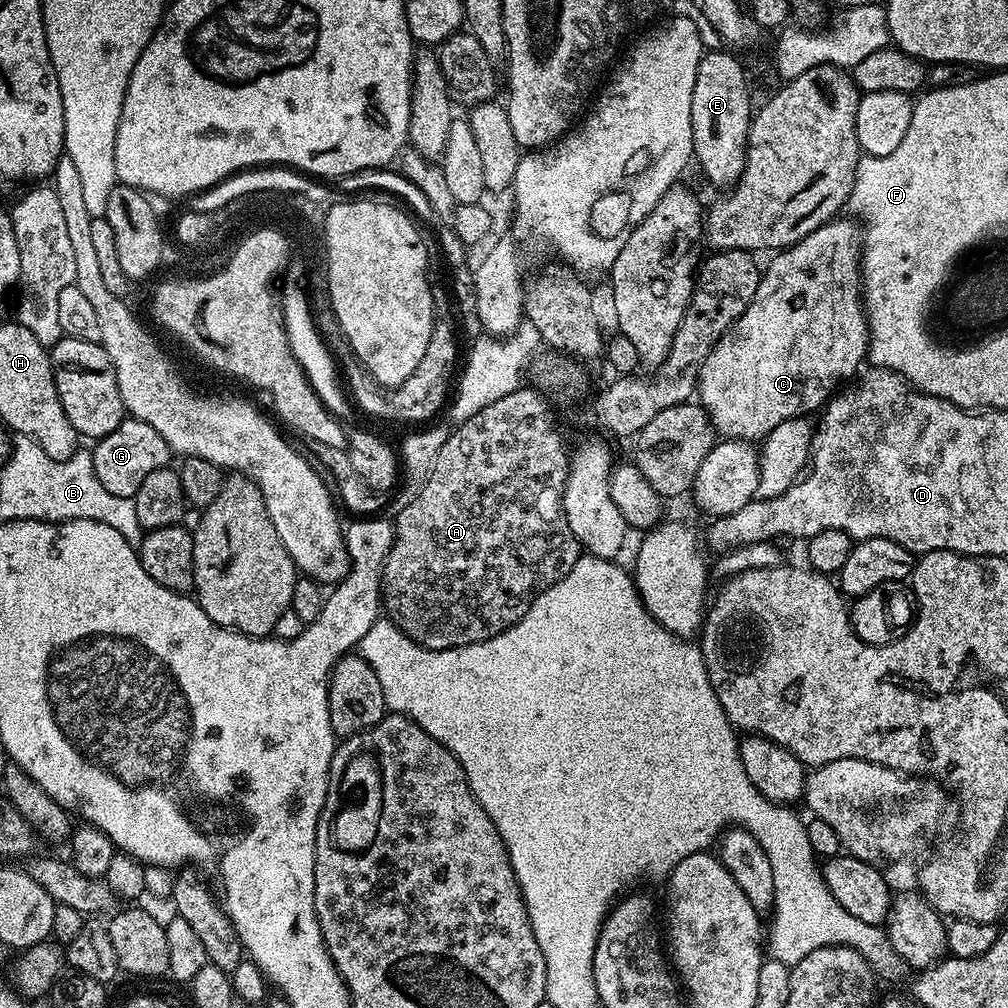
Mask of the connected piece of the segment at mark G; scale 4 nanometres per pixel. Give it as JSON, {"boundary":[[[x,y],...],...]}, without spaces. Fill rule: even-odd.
{"boundary":[[[126,418],[110,434],[99,437],[95,441],[96,448],[91,449],[94,462],[94,474],[98,474],[98,482],[110,490],[110,494],[135,497],[138,486],[154,470],[169,467],[173,459],[172,447],[154,430],[154,426],[146,426],[146,422]]]}

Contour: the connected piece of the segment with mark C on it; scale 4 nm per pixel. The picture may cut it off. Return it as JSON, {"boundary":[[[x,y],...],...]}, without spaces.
{"boundary":[[[840,219],[829,220],[827,224],[822,225],[818,230],[814,230],[806,238],[802,238],[796,244],[791,244],[789,248],[777,251],[769,259],[773,260],[769,262],[768,268],[766,264],[763,269],[758,282],[758,290],[754,290],[754,298],[750,302],[750,306],[746,306],[744,313],[729,326],[726,334],[722,334],[722,338],[712,347],[710,354],[702,362],[700,377],[696,379],[698,403],[708,413],[708,420],[711,421],[717,437],[726,440],[763,441],[764,437],[770,434],[770,430],[774,430],[774,426],[782,426],[782,422],[787,420],[811,417],[811,412],[813,414],[819,413],[824,405],[832,399],[837,389],[845,382],[851,381],[861,371],[868,354],[868,317],[862,299],[862,273],[860,270],[862,232],[855,219]]]}

